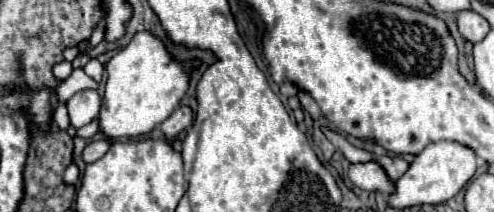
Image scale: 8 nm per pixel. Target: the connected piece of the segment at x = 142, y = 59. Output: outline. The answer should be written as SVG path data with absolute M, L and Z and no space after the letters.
M139 32L121 48L105 66L107 84L99 112L99 128L109 138L133 138L151 132L179 106L185 96L191 72L201 66L201 60L175 60L165 44L151 32Z

